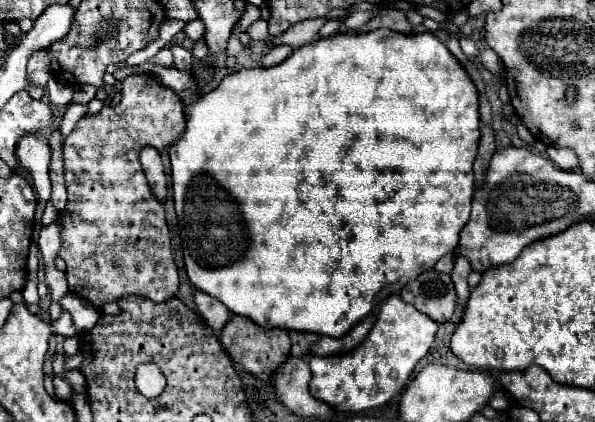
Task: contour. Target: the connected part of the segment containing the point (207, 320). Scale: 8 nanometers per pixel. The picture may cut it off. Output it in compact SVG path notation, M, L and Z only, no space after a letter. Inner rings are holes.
M194 291L194 303L196 303L196 313L204 325L208 325L214 331L220 331L226 325L230 311L218 299L202 291Z

